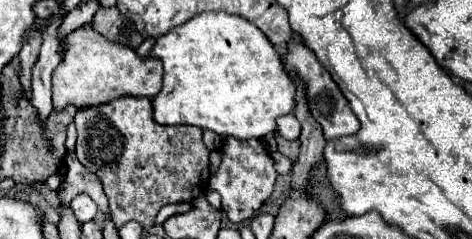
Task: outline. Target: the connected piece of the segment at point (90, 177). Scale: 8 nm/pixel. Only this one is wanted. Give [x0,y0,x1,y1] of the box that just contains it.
[56,151,110,215]

